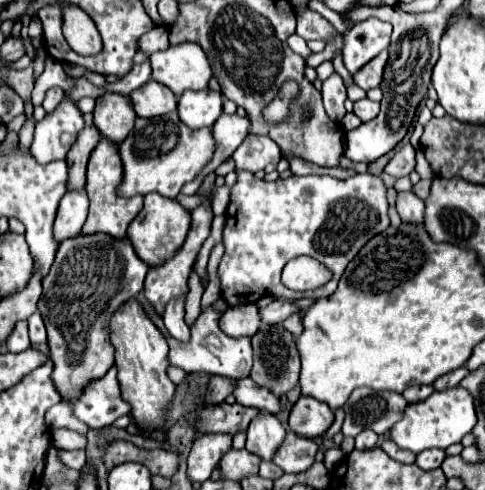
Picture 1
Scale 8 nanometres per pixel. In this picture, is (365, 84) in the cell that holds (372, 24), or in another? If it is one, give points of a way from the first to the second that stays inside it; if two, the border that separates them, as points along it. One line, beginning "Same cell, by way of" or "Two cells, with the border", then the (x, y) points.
Two cells, with the border (353, 75), (356, 75), (356, 72), (359, 72), (368, 62), (370, 62), (370, 60), (373, 60), (378, 54), (380, 54), (380, 52), (389, 49)

